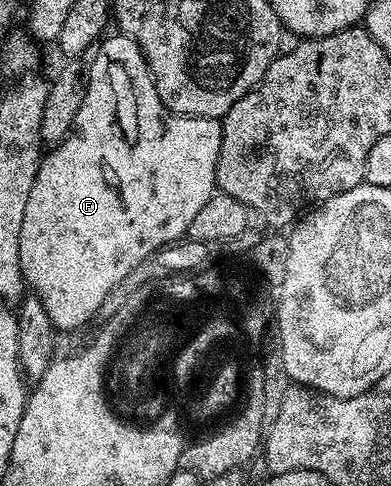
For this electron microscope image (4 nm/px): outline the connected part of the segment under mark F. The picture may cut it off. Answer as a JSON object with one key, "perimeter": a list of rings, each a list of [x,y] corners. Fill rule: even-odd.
{"perimeter":[[[122,35],[114,36],[104,36],[94,50],[95,58],[92,59],[91,65],[89,64],[87,74],[85,103],[81,103],[77,111],[75,125],[71,128],[71,132],[58,145],[48,148],[42,154],[37,179],[33,183],[33,191],[29,191],[29,203],[25,203],[25,219],[21,223],[19,251],[23,280],[30,288],[31,285],[35,288],[32,289],[33,296],[41,299],[45,311],[49,311],[49,319],[59,331],[79,329],[95,312],[99,313],[110,292],[121,283],[125,275],[129,274],[137,263],[155,249],[178,242],[186,234],[189,223],[193,223],[193,218],[201,212],[201,207],[205,207],[205,203],[209,203],[211,196],[217,192],[215,172],[217,159],[221,155],[222,120],[181,117],[177,113],[172,113],[170,109],[166,109],[157,95],[157,87],[153,83],[141,47],[137,47],[133,39]]]}

